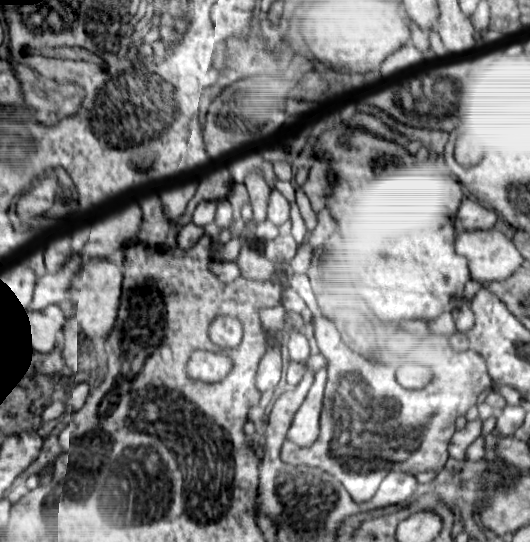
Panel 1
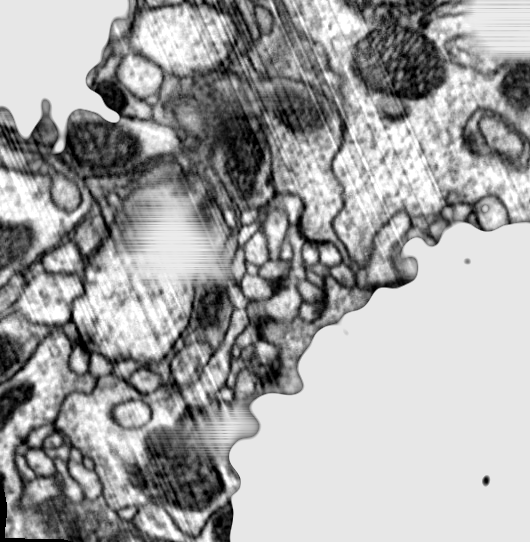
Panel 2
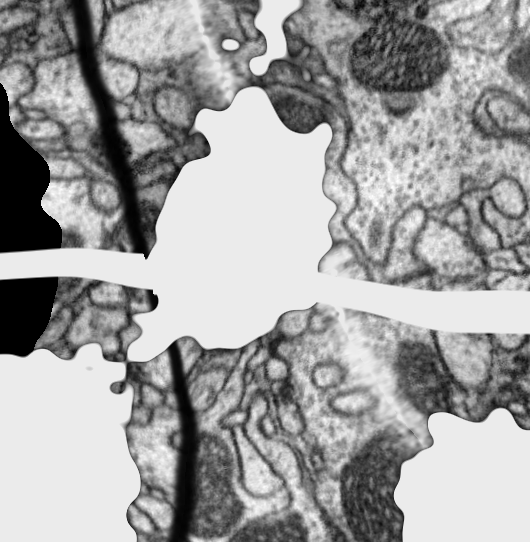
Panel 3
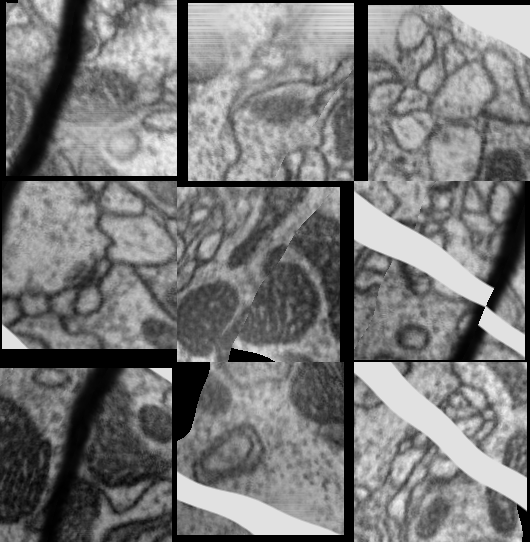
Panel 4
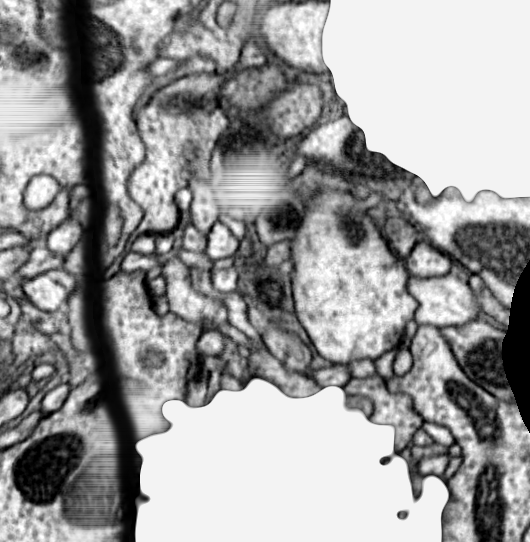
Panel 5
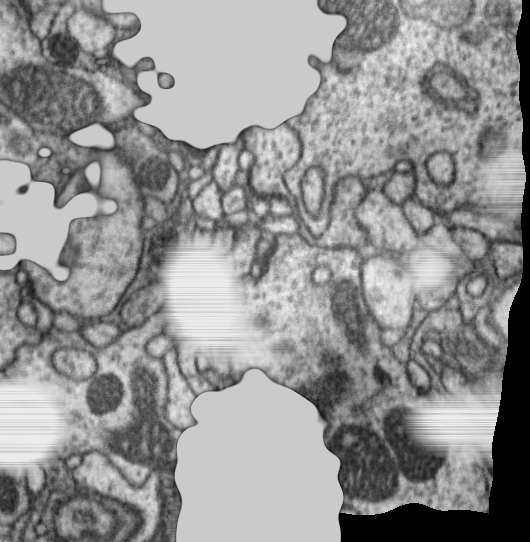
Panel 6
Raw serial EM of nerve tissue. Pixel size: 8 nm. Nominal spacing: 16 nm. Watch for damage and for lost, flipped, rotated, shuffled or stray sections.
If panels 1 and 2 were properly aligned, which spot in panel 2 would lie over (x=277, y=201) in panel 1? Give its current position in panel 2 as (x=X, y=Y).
(x=256, y=243)

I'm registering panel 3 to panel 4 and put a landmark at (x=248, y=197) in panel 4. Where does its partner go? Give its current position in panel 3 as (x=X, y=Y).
(x=466, y=394)

